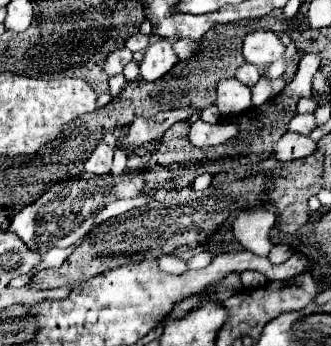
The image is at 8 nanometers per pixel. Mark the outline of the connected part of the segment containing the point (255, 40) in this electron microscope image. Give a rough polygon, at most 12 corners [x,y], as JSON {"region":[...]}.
{"region":[[267,29],[251,31],[243,41],[247,63],[275,63],[285,47]]}

